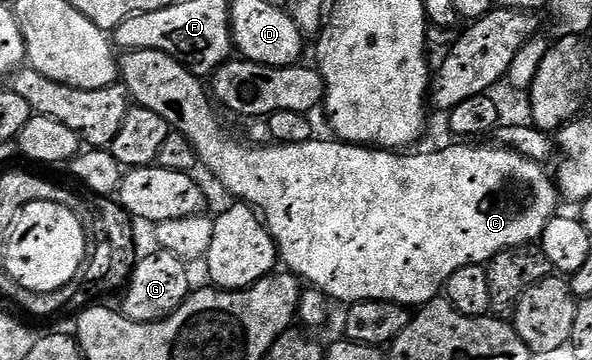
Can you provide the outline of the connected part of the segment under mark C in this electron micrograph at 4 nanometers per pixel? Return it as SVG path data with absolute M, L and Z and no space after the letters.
M132 49L123 52L120 57L120 81L121 84L126 86L127 94L137 104L148 107L148 111L156 111L156 115L161 115L172 126L173 132L182 133L186 136L188 143L194 145L199 162L210 168L211 175L234 196L231 198L249 205L251 209L261 214L264 218L266 230L270 232L276 243L281 264L295 277L305 282L307 286L325 293L327 298L334 303L337 303L337 301L346 301L345 303L391 301L407 307L424 306L435 300L445 290L447 279L456 271L460 271L460 267L486 265L497 253L503 253L505 249L515 249L518 245L529 245L537 242L541 238L544 227L548 227L550 220L559 212L560 194L555 178L551 174L549 177L542 170L545 168L539 162L528 159L511 149L499 147L494 143L491 143L491 145L482 145L486 143L454 143L458 145L450 145L447 149L438 149L435 153L410 153L414 151L391 151L364 145L348 145L346 142L337 139L329 139L330 141L311 139L304 143L292 143L291 145L279 145L277 143L249 145L246 141L237 141L218 122L218 117L214 114L215 106L212 104L207 90L206 93L202 90L203 82L191 73L181 61L177 61L175 57L170 57L166 53L161 53L155 49Z

